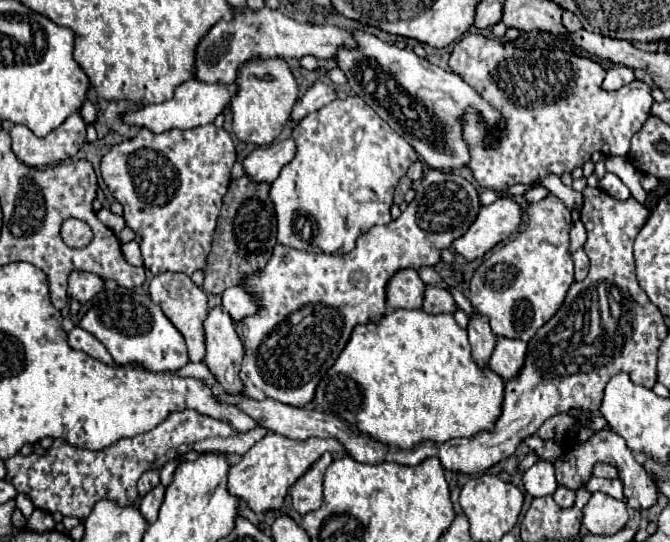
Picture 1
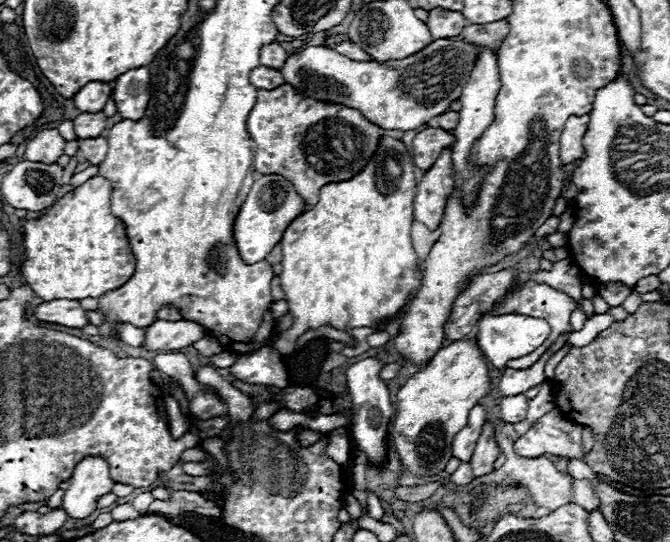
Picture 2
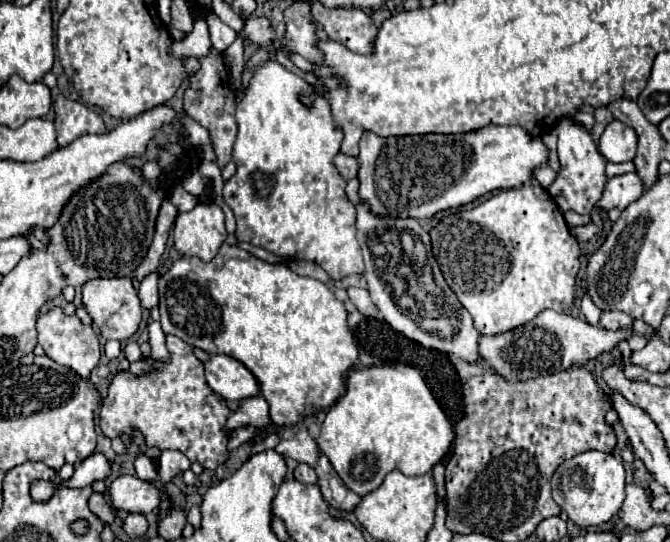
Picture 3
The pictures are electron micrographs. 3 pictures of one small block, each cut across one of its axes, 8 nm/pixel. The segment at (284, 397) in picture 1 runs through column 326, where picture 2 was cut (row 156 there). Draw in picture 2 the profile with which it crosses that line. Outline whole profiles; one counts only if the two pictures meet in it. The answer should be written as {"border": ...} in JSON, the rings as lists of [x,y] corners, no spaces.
{"border":[[[282,84],[276,90],[258,90],[258,100],[248,116],[248,134],[256,144],[254,170],[260,174],[280,174],[290,180],[294,190],[304,200],[304,210],[308,210],[312,208],[312,204],[316,204],[320,188],[324,184],[348,180],[366,166],[366,162],[376,150],[382,130],[376,124],[368,122],[358,110],[302,98],[292,86]]]}

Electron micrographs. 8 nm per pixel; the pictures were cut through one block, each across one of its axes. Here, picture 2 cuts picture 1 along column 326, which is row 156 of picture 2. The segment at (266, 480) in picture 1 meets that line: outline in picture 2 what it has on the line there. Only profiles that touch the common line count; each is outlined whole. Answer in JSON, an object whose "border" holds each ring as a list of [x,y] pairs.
{"border":[[[444,148],[434,162],[434,166],[424,174],[418,184],[416,198],[414,198],[414,220],[422,222],[428,230],[436,230],[446,210],[448,196],[456,184],[454,174],[450,174],[452,158],[450,148]]]}

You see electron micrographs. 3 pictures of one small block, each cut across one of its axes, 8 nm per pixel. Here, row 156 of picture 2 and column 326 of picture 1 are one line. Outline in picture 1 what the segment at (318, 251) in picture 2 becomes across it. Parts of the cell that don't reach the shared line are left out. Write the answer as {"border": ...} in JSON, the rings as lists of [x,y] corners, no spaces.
{"border":[[[422,309],[394,310],[378,322],[358,324],[336,358],[334,366],[320,380],[314,402],[324,412],[338,414],[350,426],[370,438],[396,446],[412,448],[422,440],[444,442],[458,436],[474,436],[484,428],[492,428],[500,416],[504,396],[504,380],[490,368],[482,370],[470,356],[466,330],[460,328],[452,314],[428,314]]]}

